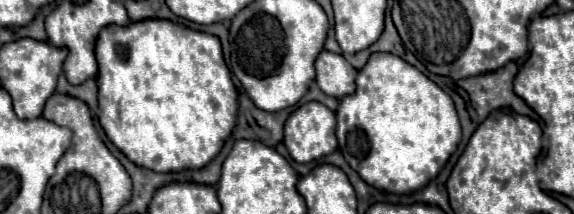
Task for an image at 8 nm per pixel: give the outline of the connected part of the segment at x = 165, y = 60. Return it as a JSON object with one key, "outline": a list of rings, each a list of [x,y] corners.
{"outline":[[[148,18],[128,26],[106,26],[96,42],[100,126],[112,144],[134,164],[154,172],[178,172],[206,166],[224,146],[236,124],[238,92],[224,62],[218,36],[190,30],[182,24]]]}

